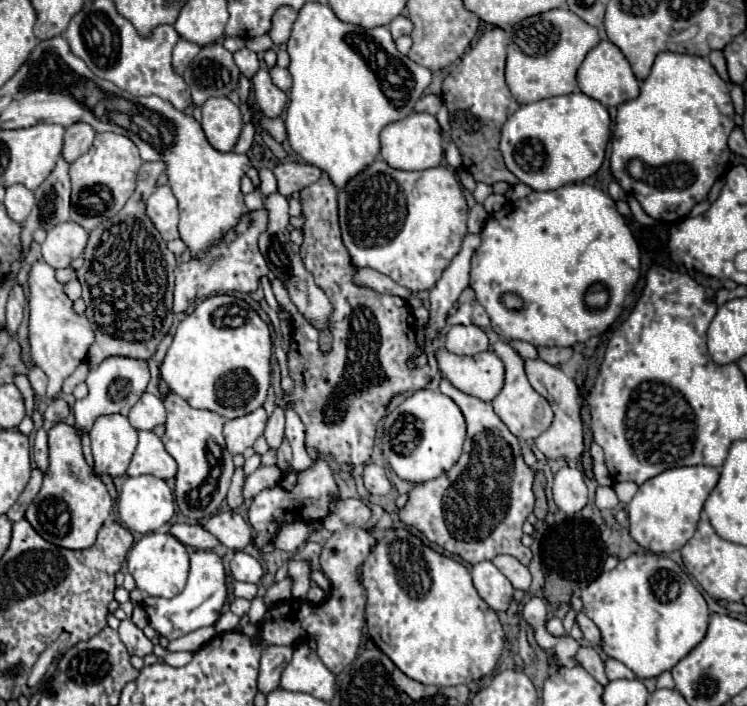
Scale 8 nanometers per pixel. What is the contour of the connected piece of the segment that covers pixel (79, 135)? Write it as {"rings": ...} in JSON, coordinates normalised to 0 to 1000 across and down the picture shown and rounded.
{"rings":[[[96,176],[88,181],[86,190],[86,207],[83,207],[83,224],[88,229],[99,229],[104,221],[118,215],[126,198],[126,184],[118,181],[118,176]]]}

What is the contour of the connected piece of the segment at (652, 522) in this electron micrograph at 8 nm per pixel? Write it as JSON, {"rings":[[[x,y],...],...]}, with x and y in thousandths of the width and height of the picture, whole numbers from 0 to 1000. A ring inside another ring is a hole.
{"rings":[[[913,660],[889,666],[884,674],[865,680],[846,711],[841,714],[843,756],[865,779],[876,785],[910,779],[929,756],[937,737],[940,717],[964,677],[961,666],[953,660]]]}

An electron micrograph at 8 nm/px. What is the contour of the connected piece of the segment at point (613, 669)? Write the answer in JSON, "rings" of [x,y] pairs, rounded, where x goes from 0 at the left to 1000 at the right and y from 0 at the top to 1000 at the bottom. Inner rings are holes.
{"rings":[[[814,932],[811,938],[809,938],[809,943],[811,943],[811,958],[814,958],[814,963],[827,963],[827,960],[851,960],[849,958],[849,952],[841,946],[841,943],[835,943],[833,938],[827,938],[827,935],[822,935],[822,932]]]}

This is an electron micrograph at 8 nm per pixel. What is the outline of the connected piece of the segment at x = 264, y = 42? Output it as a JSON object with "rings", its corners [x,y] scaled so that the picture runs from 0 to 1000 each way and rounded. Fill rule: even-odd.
{"rings":[[[353,48],[353,51],[345,51],[345,54],[337,54],[337,57],[332,57],[332,59],[329,59],[329,65],[332,65],[335,71],[340,71],[340,74],[351,76],[351,74],[356,74],[359,68],[364,68],[367,62],[364,62],[361,51],[359,51],[359,48]]]}

